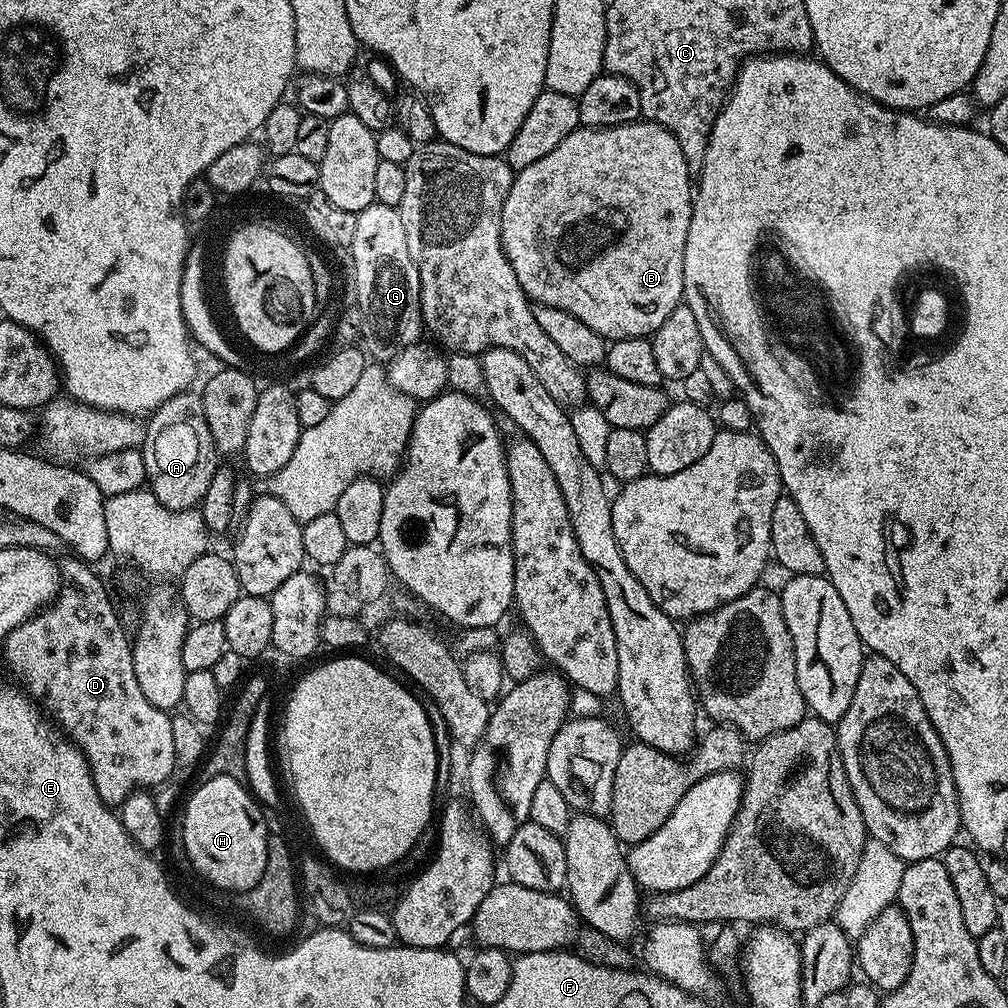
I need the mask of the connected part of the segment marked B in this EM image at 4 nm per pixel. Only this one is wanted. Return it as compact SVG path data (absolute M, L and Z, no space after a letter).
M638 119L629 124L613 128L585 128L583 126L571 132L562 142L558 142L555 150L550 150L546 158L538 158L534 166L526 166L515 173L510 186L510 194L506 194L506 202L502 206L502 246L510 266L514 270L514 278L518 278L518 286L528 296L529 301L537 305L554 306L558 310L566 310L566 314L574 314L578 322L586 322L590 330L603 336L605 341L622 338L648 338L653 332L670 318L672 311L684 299L684 251L686 250L686 234L690 230L692 202L694 199L694 176L686 162L686 154L682 154L682 146L670 130L666 130L653 120Z

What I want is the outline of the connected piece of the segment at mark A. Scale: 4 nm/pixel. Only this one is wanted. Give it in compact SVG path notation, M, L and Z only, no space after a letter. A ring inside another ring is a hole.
M199 391L180 392L151 413L144 430L142 451L148 475L146 484L158 503L174 511L196 508L218 467L216 444L206 422L206 410L202 410Z

